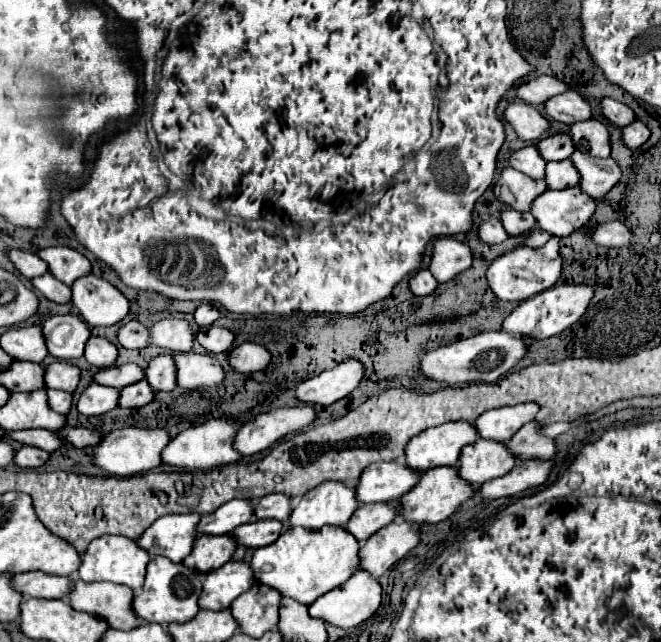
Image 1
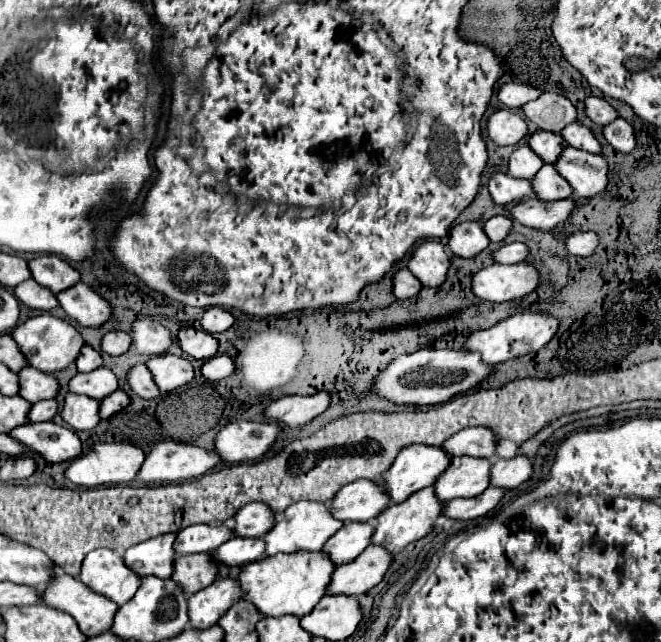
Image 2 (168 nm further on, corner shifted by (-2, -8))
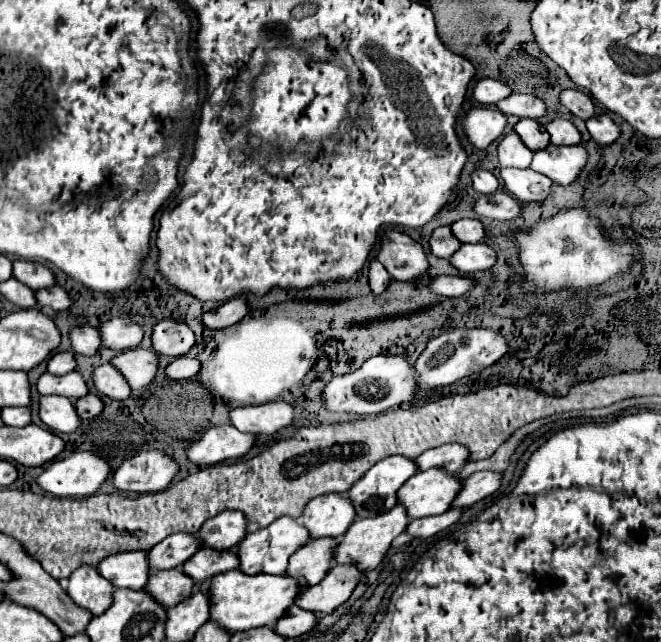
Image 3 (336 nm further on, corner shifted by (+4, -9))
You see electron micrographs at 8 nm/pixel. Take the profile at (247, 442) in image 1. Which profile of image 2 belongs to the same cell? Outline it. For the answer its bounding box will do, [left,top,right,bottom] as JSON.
[214,422,280,462]

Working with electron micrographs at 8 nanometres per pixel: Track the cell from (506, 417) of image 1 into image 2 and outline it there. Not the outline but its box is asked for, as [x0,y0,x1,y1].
[442,428,496,458]

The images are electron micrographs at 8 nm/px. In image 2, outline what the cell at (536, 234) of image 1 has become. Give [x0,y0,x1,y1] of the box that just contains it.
[492,242,528,264]

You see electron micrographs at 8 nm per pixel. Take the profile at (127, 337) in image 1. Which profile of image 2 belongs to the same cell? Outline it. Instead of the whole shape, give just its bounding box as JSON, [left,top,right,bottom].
[100,332,130,356]

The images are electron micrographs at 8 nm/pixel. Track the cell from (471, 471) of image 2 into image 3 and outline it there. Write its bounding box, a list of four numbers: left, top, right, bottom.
[398,469,464,519]

